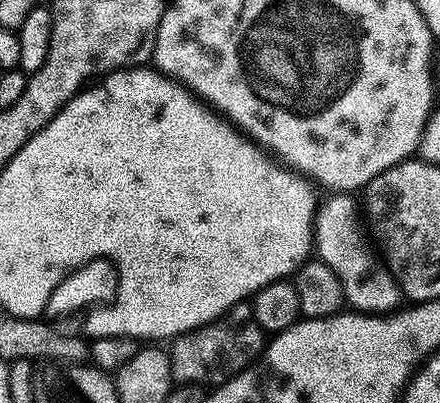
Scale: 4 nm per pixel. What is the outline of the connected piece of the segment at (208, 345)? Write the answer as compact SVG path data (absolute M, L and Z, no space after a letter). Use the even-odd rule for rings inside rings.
M250 302L230 307L213 323L176 335L169 343L171 377L179 385L218 385L246 371L263 354L265 332L255 320ZM264 338L264 339L263 339Z

